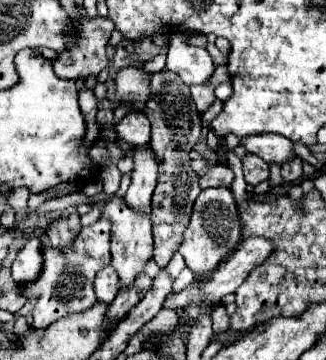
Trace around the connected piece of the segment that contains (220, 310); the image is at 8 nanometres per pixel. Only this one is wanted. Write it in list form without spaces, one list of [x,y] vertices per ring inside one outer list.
[[[219,305],[215,311],[213,311],[213,331],[215,333],[221,333],[221,331],[227,331],[229,329],[229,315],[225,311],[223,305]]]

